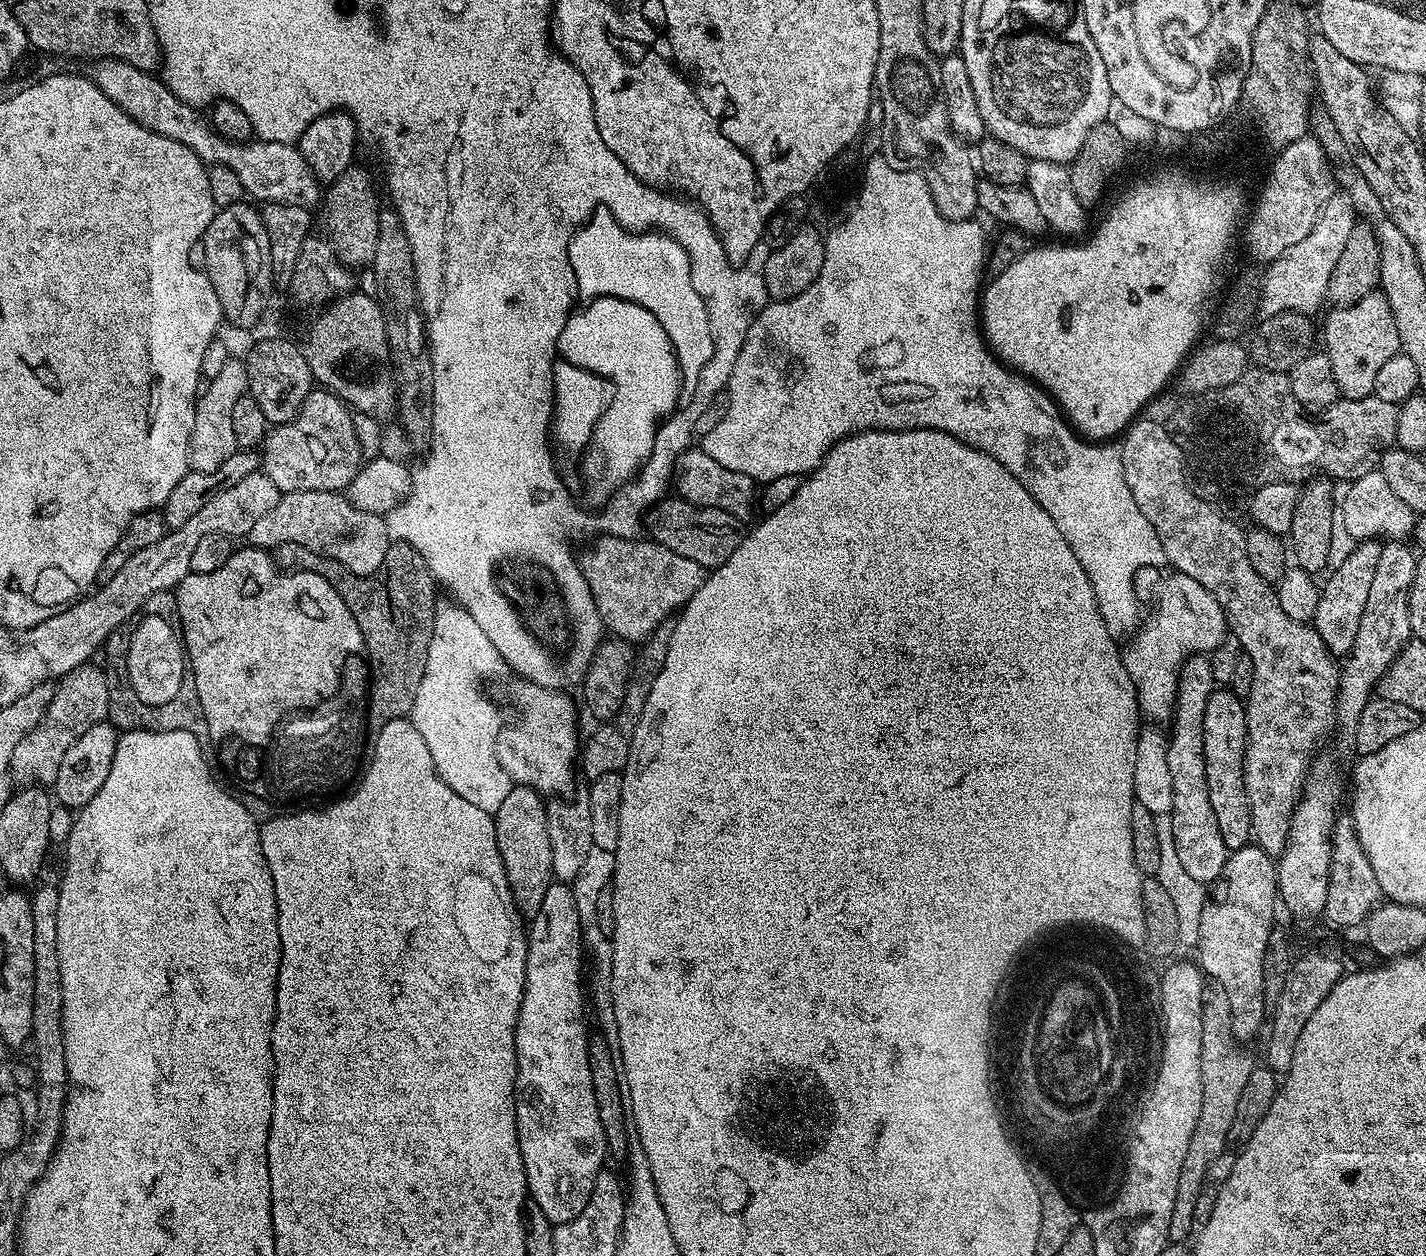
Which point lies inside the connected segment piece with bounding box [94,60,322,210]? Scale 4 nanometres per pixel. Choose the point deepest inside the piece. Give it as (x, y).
(275, 173)

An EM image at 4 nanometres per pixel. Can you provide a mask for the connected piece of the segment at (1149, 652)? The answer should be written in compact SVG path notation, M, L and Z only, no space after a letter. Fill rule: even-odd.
M1176 572L1164 584L1164 593L1152 612L1152 617L1145 619L1134 635L1127 641L1122 655L1126 674L1130 674L1132 685L1136 688L1136 703L1139 704L1141 713L1153 716L1156 720L1171 721L1172 713L1176 711L1176 687L1180 667L1189 656L1208 654L1220 647L1229 635L1228 620L1224 617L1224 608L1218 606L1218 598L1206 590L1206 586L1198 586L1194 578Z

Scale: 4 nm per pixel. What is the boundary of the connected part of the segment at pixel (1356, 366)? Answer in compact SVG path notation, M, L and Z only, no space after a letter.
M1375 290L1353 304L1341 304L1331 309L1328 321L1322 324L1322 344L1334 366L1334 382L1338 382L1341 397L1361 400L1374 393L1374 378L1378 370L1402 352L1398 338L1398 326L1394 326L1394 314L1390 314L1390 302L1384 293Z

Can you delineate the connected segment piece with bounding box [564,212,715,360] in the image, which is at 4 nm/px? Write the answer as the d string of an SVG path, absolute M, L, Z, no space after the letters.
M592 212L578 240L592 248L600 244L601 252L569 251L564 264L572 272L572 300L568 300L564 320L572 322L588 312L586 306L600 302L628 304L652 316L664 332L670 350L680 352L682 360L712 360L715 333L712 333L708 292L696 288L696 280L692 280L692 256L688 256L688 248L672 232L664 232L664 224L644 224L644 228L633 233L605 212Z

